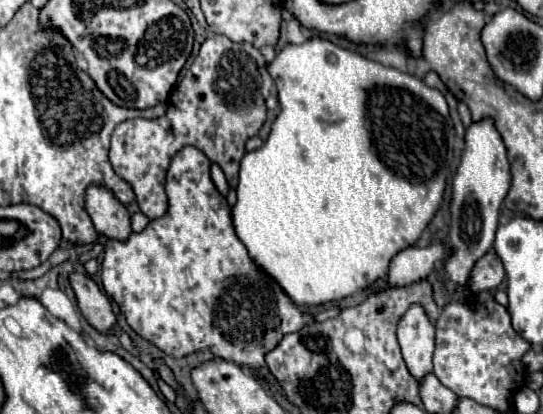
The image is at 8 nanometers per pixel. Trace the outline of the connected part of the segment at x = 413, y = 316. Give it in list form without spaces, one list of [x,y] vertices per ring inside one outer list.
[[[409,305],[397,325],[397,339],[403,359],[415,379],[433,371],[431,355],[435,349],[435,327],[423,305]]]

